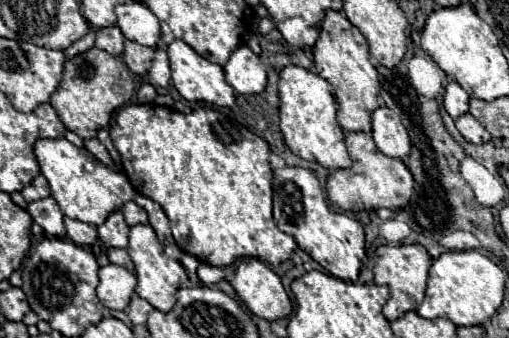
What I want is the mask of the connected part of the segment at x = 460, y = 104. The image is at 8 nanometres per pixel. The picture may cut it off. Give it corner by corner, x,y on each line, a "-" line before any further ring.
449,82
443,92
443,106
449,116
457,118
469,110
469,94
457,82

